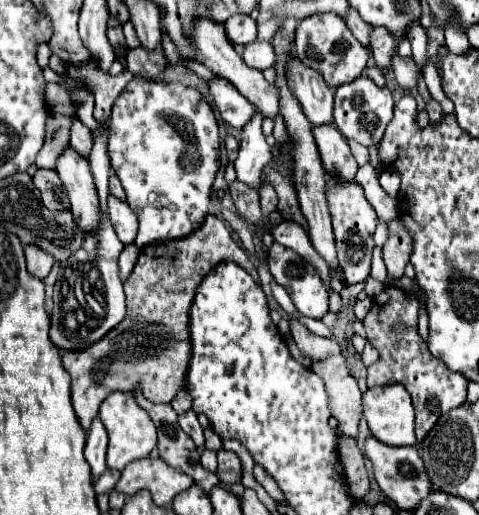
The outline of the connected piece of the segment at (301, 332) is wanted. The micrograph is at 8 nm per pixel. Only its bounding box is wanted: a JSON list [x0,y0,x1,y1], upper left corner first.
[289,316,341,363]

